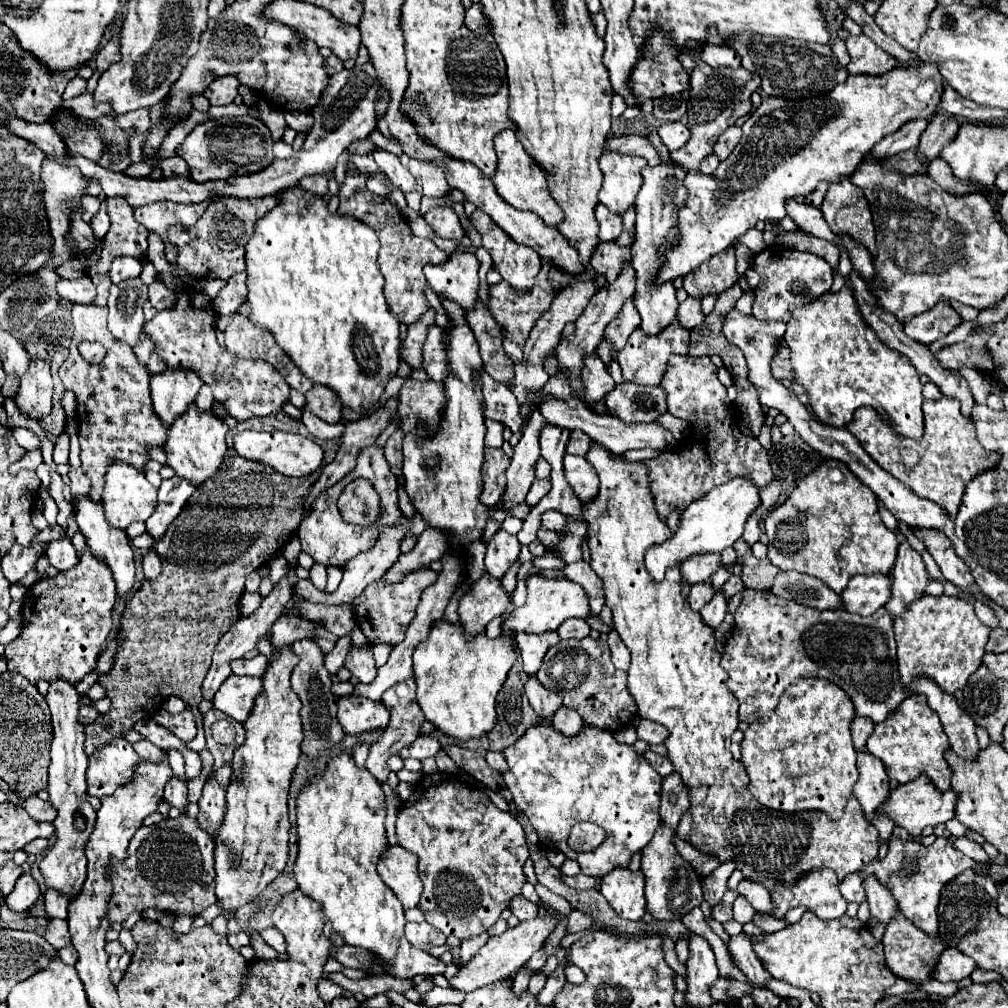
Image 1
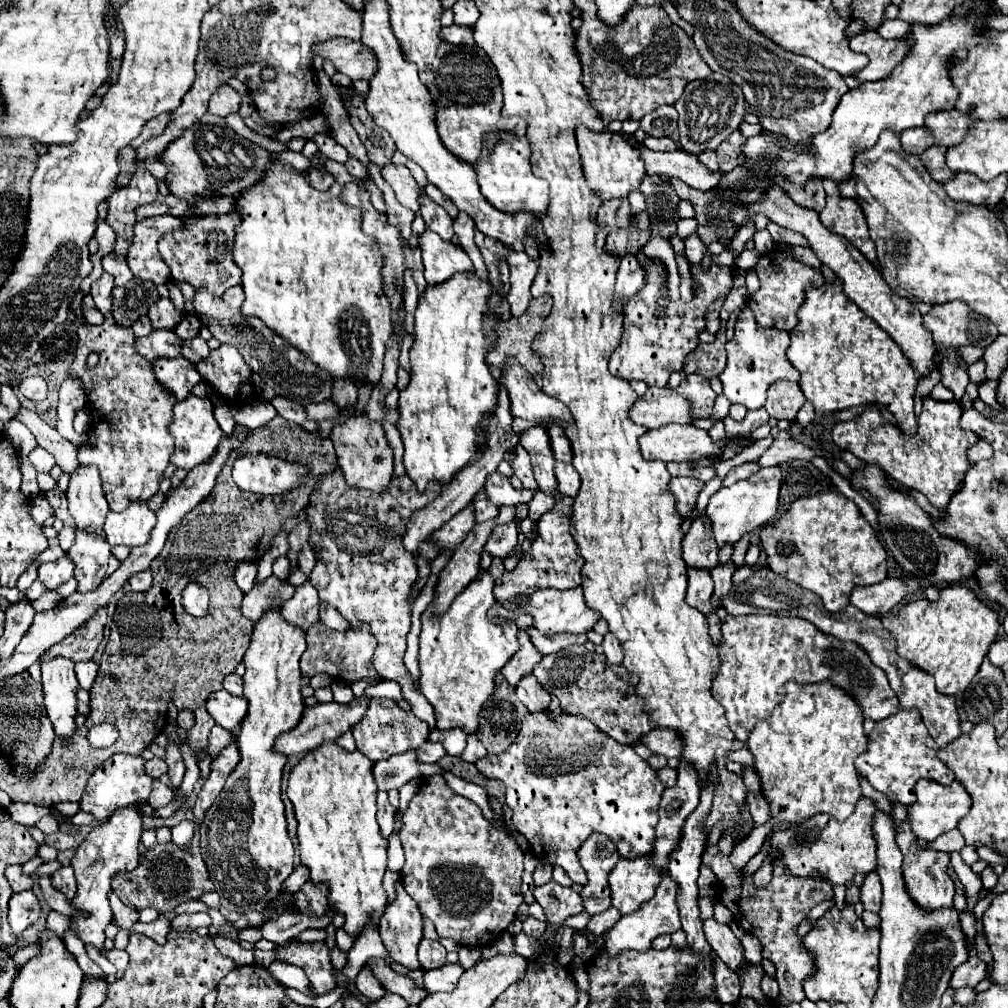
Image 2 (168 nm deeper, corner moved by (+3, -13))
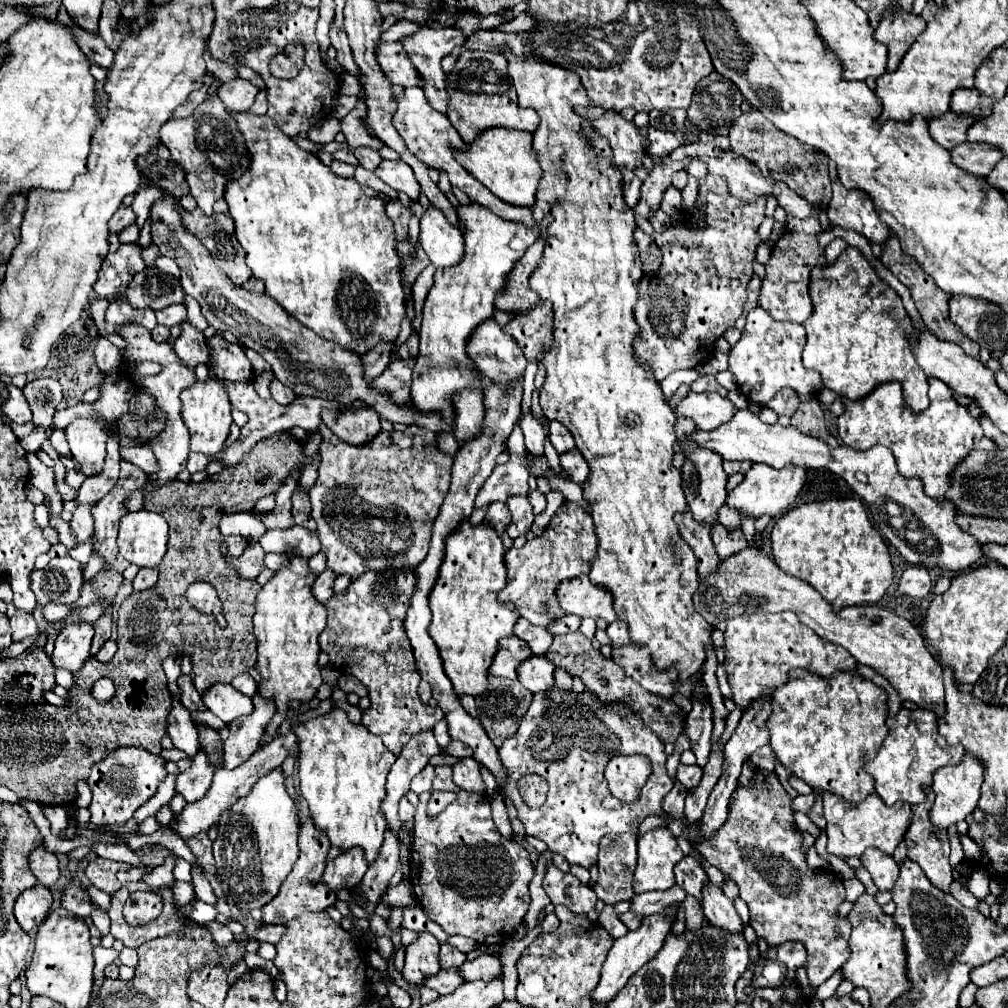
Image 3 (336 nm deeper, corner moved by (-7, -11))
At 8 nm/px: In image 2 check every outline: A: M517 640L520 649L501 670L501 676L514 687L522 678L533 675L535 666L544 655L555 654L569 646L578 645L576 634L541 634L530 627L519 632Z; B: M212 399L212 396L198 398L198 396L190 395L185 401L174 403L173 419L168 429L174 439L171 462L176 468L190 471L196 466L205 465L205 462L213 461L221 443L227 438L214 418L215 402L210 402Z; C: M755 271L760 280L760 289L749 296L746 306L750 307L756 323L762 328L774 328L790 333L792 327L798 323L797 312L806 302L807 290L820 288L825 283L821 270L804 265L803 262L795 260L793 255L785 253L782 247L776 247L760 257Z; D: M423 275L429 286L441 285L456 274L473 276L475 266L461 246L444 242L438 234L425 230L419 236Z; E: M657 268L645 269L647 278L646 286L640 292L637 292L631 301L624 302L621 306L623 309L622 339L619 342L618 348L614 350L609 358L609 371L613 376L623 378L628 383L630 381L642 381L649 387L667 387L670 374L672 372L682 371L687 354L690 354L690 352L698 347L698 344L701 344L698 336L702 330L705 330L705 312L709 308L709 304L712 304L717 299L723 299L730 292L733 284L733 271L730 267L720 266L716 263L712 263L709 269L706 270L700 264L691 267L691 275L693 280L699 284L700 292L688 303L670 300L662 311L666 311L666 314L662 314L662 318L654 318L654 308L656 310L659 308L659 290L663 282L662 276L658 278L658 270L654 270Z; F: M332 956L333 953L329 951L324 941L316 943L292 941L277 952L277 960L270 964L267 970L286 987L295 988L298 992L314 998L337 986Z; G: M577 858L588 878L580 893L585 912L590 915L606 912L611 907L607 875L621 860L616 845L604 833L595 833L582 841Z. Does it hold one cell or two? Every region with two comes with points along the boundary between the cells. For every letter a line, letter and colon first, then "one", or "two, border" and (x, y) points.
A: two, border (525, 630), (533, 645), (543, 655)
B: one
C: one
D: one
E: one
F: two, border (277, 959), (297, 965), (304, 972), (313, 991), (317, 995)
G: one

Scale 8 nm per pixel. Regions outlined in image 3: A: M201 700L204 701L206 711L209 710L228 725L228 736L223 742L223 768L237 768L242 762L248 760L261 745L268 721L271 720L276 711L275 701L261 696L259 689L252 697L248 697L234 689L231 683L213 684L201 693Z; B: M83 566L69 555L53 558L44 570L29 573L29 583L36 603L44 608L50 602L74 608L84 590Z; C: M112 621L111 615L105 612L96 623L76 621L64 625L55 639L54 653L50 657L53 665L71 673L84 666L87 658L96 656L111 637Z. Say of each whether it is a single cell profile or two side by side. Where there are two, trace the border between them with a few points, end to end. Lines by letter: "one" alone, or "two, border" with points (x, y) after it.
A: two, border (251, 697), (251, 711), (247, 714), (239, 715), (228, 724)
B: one
C: two, border (94, 623), (93, 638), (90, 642), (91, 654)

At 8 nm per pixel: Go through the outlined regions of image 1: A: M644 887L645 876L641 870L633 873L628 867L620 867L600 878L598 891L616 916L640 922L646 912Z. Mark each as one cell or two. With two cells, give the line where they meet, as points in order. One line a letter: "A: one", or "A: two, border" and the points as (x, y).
A: one

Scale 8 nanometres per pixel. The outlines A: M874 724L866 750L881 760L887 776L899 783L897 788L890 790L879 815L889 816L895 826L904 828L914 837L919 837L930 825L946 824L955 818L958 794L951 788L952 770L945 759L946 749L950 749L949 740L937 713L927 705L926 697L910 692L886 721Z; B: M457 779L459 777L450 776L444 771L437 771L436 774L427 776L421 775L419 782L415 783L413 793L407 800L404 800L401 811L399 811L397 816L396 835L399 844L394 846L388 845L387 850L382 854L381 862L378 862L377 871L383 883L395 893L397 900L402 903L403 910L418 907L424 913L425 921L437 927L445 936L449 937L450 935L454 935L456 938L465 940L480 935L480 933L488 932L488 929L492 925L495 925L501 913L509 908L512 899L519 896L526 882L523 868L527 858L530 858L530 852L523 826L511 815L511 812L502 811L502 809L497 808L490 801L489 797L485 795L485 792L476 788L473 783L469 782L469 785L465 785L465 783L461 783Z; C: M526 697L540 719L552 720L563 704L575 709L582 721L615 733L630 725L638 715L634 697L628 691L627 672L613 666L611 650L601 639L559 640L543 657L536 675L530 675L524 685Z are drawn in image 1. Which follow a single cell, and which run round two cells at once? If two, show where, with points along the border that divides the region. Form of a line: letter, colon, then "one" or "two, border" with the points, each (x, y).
A: two, border (899, 784), (913, 780), (921, 773), (924, 773), (938, 788), (942, 790), (950, 788)
B: two, border (399, 844), (412, 852), (417, 858), (417, 872), (422, 885), (418, 906)
C: two, border (535, 675), (543, 685), (552, 689), (563, 703)

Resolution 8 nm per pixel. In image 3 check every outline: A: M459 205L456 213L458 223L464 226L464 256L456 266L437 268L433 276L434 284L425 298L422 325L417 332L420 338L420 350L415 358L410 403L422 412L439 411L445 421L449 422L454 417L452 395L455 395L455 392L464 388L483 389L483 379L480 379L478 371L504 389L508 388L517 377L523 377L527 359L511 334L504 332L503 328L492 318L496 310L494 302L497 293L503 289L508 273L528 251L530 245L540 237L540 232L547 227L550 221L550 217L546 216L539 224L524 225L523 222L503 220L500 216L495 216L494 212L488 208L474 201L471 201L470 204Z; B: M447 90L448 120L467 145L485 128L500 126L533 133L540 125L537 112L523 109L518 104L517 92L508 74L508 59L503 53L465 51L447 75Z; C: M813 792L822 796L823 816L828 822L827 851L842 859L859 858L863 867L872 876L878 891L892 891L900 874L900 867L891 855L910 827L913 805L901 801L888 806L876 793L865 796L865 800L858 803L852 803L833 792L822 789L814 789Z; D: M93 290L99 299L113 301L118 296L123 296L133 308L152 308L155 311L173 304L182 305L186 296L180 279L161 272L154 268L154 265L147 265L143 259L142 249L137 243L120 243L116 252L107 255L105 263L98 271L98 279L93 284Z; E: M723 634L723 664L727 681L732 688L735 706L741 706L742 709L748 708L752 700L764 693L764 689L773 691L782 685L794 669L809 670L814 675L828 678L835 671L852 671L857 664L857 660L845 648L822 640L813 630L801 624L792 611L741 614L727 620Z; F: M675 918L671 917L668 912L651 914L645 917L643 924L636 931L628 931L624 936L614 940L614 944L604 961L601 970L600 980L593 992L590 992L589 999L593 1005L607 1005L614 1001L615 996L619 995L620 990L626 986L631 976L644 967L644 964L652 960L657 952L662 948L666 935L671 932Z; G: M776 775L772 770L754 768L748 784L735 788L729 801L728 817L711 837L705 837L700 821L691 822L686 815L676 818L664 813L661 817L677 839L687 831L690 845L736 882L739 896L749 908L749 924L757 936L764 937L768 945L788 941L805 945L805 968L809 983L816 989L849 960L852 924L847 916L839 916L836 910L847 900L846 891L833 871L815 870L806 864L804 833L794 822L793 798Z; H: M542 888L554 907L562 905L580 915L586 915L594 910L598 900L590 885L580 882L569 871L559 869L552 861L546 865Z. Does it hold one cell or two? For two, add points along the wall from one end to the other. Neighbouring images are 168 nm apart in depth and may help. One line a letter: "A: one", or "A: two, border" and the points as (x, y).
A: two, border (491, 317), (484, 319), (471, 332), (464, 345), (465, 353), (478, 370)
B: one
C: two, border (890, 855), (877, 847), (869, 846), (859, 858)
D: two, border (147, 266), (131, 278), (123, 296)
E: one
F: one
G: one
H: one

